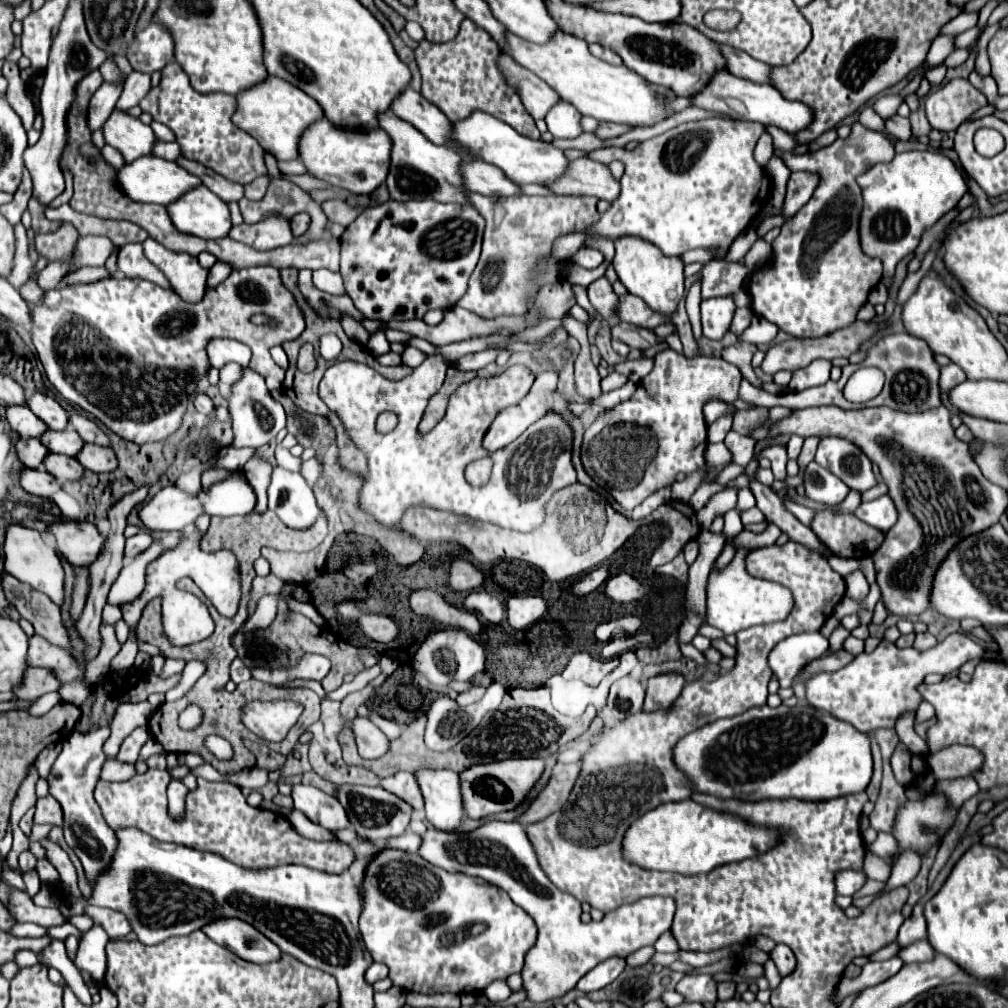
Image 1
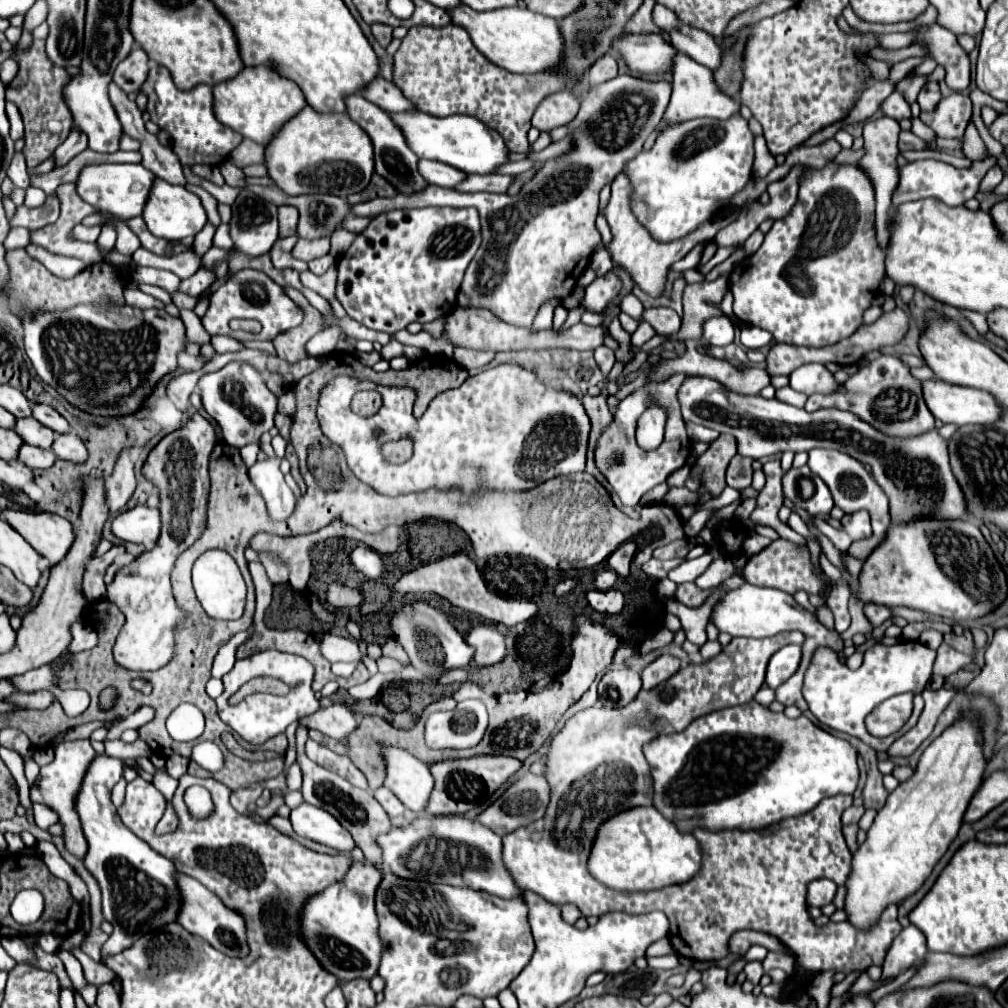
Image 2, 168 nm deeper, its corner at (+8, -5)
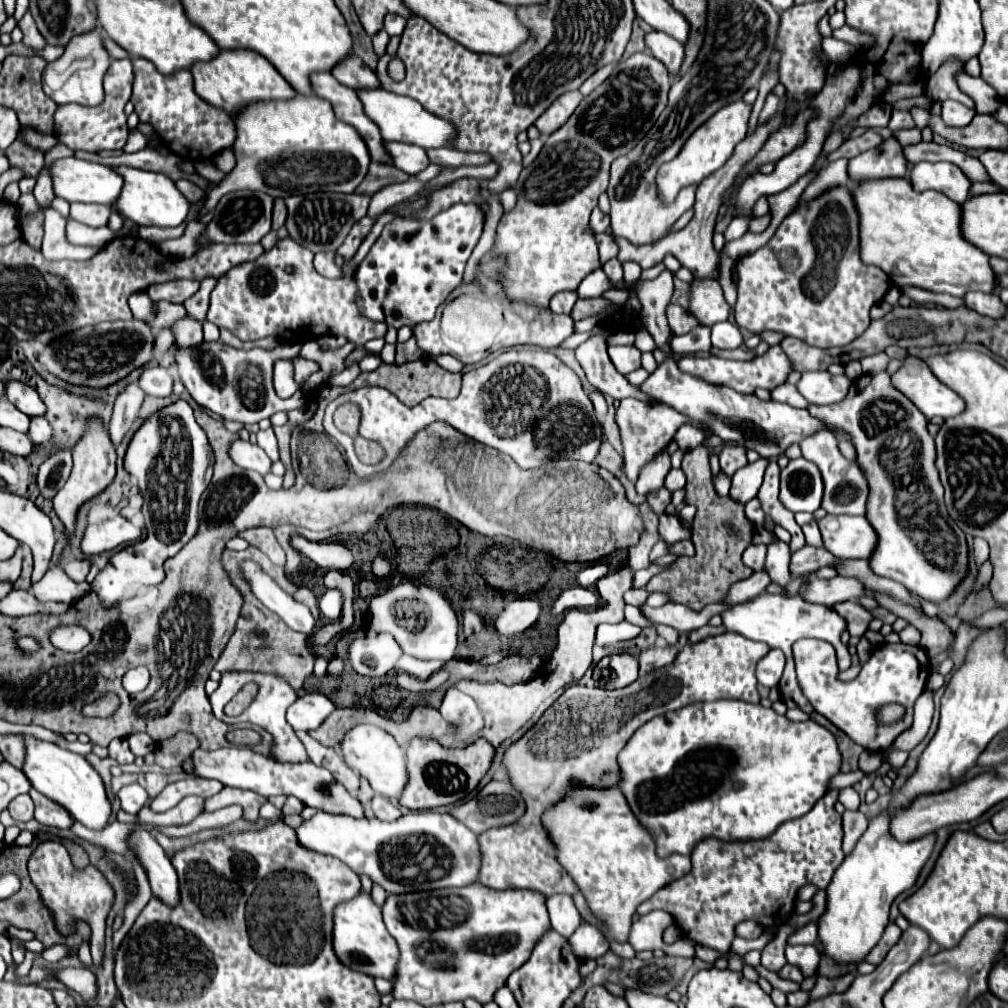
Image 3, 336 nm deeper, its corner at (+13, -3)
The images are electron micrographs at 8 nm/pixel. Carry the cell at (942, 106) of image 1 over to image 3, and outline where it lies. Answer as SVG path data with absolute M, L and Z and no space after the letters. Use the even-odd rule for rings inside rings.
M945 100L943 102L943 122L947 126L955 126L955 128L961 128L961 126L967 126L975 116L975 110L963 106L961 102L955 102L955 100Z

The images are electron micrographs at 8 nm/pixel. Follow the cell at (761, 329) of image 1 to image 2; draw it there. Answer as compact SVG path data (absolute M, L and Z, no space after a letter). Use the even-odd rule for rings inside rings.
M744 324L742 326L742 332L740 332L740 340L746 348L762 348L766 344L772 342L772 334L762 330L762 328L756 328L756 326L750 326L750 324Z

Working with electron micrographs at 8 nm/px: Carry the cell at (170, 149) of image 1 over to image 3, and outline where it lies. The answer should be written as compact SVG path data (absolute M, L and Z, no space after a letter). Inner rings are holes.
M131 58L113 60L105 74L105 100L101 108L81 108L77 104L59 106L55 112L55 136L59 142L67 144L71 150L123 150L129 136L127 114L123 112L133 86L133 62Z

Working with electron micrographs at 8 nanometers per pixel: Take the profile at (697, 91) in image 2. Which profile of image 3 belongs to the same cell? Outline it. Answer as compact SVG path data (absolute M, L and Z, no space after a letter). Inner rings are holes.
M655 30L645 36L645 42L653 50L653 56L667 66L669 76L671 78L679 76L683 58L685 58L685 48L681 48L683 44L679 44L679 42L671 40L671 36L667 36L663 32L655 32Z

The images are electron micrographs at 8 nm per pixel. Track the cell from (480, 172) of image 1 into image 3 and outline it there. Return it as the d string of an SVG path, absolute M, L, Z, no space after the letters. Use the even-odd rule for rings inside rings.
M387 142L387 148L391 148L391 156L395 156L395 166L409 176L415 176L423 172L431 160L423 152L423 148L415 148L415 144L395 144Z

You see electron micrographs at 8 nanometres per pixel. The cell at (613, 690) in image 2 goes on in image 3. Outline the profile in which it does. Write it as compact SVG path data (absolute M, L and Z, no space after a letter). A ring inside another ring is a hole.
M629 654L607 656L593 668L593 680L595 680L597 688L617 690L617 688L629 686L637 678L639 678L637 658L629 656Z

